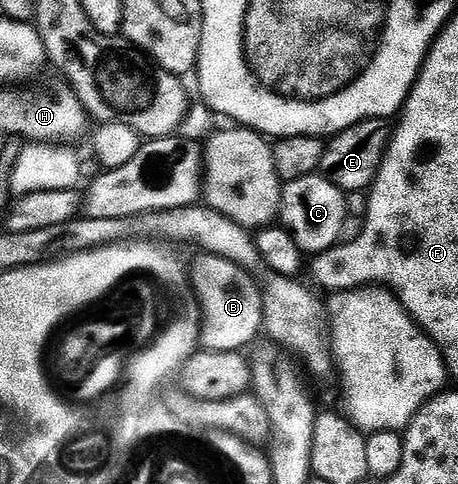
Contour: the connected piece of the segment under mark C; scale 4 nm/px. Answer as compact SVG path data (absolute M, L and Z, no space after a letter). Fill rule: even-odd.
M320 173L299 177L299 181L291 181L281 188L280 226L289 231L291 237L295 237L295 245L299 245L306 256L321 255L342 242L345 218L349 215L345 199L346 192L340 191L330 179Z

